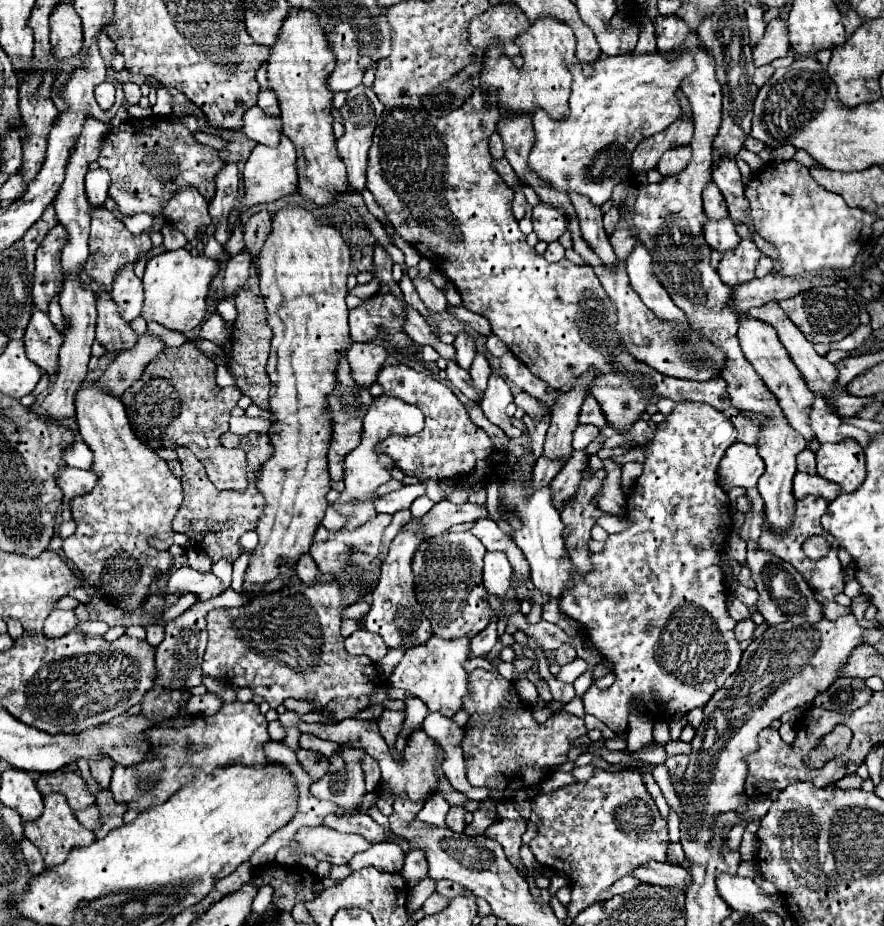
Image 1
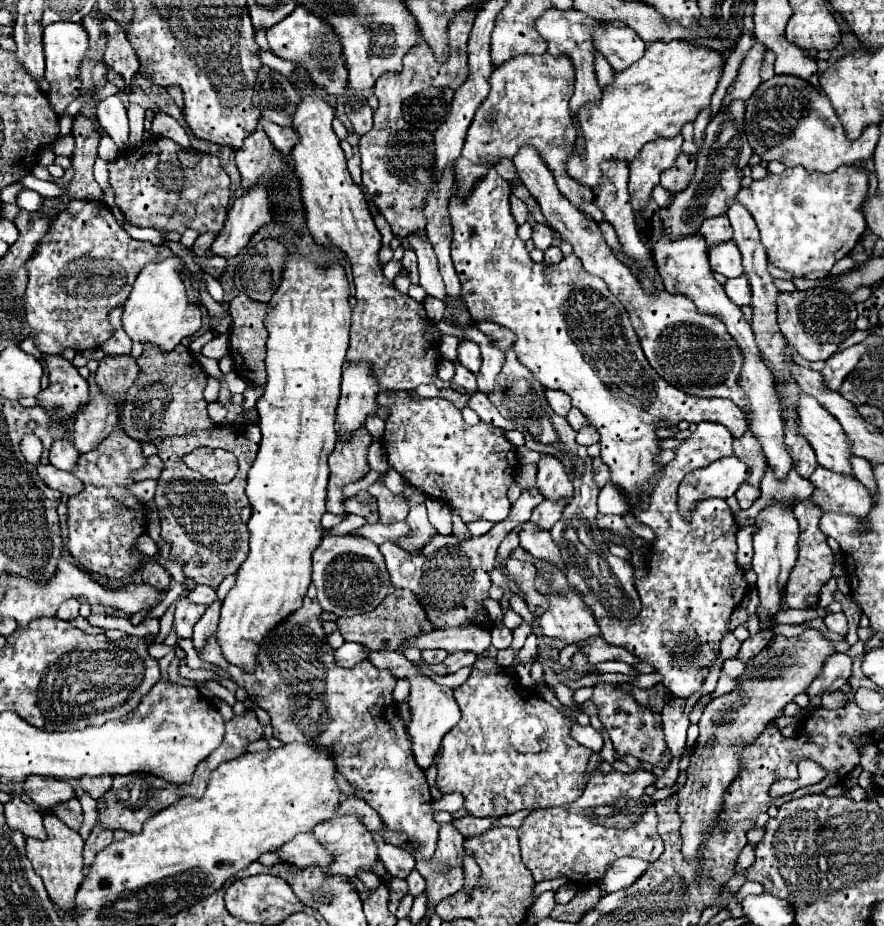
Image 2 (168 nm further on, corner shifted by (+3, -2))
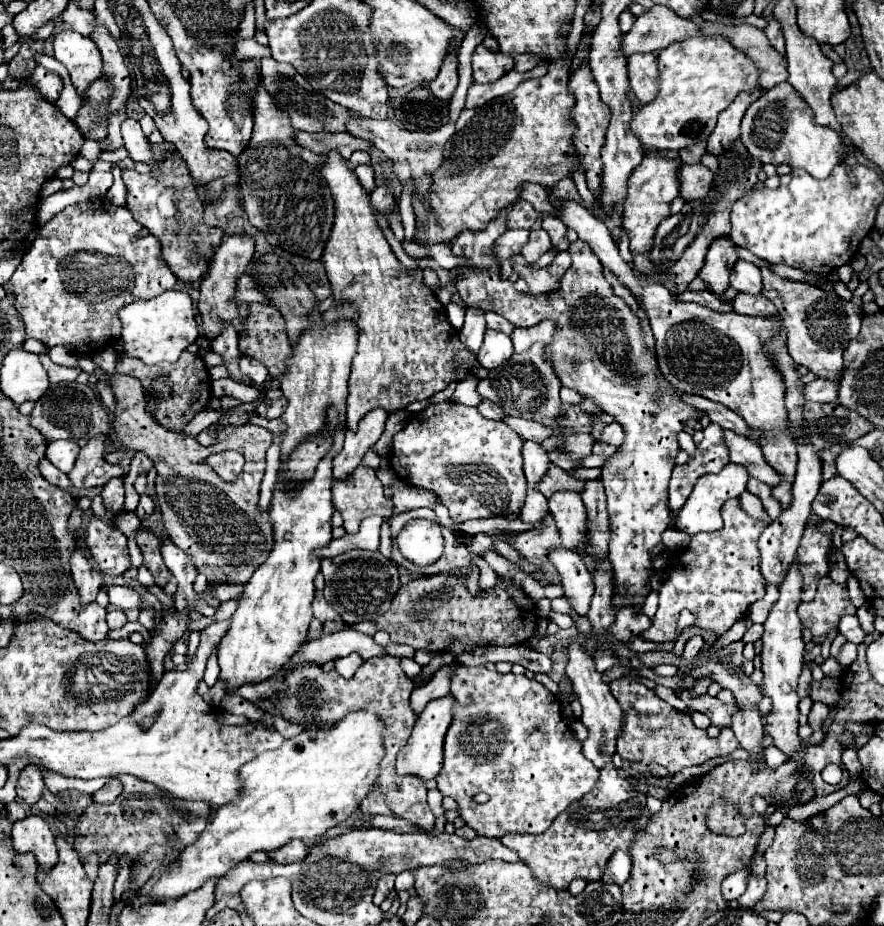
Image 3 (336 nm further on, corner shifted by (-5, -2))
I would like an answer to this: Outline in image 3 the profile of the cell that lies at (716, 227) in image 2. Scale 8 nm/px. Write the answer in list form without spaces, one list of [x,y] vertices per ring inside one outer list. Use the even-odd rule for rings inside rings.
[[[729,236],[715,238],[707,250],[705,266],[699,276],[709,284],[709,290],[715,294],[725,292],[729,286],[729,270],[737,262],[737,244]]]

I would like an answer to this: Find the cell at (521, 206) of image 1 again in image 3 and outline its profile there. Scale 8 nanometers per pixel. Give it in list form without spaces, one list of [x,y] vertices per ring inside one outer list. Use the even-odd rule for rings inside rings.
[[[519,200],[511,206],[507,226],[509,228],[531,228],[537,218],[539,218],[539,214],[533,210],[533,206],[525,200]]]

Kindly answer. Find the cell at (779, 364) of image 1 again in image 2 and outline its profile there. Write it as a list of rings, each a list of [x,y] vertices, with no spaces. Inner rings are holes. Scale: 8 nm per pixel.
[[[799,396],[799,434],[809,440],[817,454],[817,462],[829,470],[835,470],[845,476],[853,476],[851,456],[853,450],[841,424],[811,396]]]

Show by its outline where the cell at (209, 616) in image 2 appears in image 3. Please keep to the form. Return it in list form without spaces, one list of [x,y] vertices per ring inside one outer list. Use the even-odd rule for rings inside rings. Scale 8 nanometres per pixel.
[[[215,646],[213,652],[211,652],[211,656],[209,656],[209,660],[207,660],[207,668],[205,668],[203,680],[209,686],[213,686],[217,682],[217,678],[219,678],[219,664],[217,664],[217,646]]]

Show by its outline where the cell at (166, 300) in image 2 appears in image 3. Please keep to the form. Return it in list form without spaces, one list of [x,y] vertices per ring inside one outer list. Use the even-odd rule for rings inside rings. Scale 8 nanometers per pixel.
[[[167,290],[149,300],[135,300],[121,308],[121,340],[125,342],[125,352],[143,360],[145,364],[177,362],[179,354],[199,338],[199,324],[193,312],[193,302],[187,292]]]

